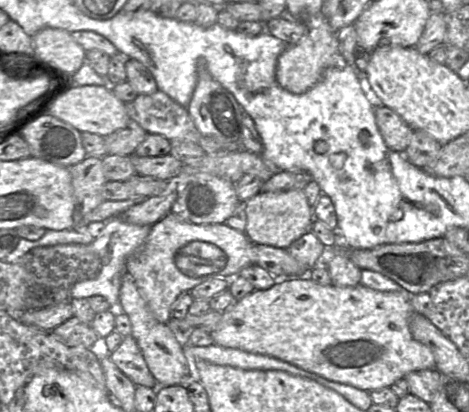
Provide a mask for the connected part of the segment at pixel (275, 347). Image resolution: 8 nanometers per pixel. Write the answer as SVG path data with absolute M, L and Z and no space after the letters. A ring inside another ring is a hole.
M308 276L282 278L268 289L255 289L227 310L213 332L214 344L276 357L331 381L368 392L390 387L409 372L435 368L432 350L413 338L409 320L414 313L409 292L379 291L359 283L341 287L320 285Z

